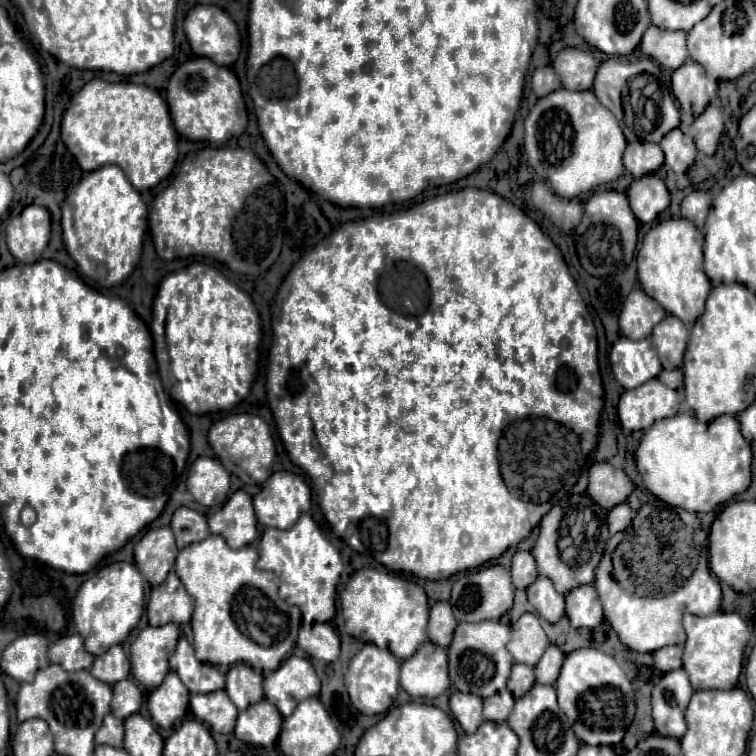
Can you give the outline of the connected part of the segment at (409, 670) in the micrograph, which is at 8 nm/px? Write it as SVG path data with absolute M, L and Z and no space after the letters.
M424 642L414 656L402 662L400 686L412 698L436 698L448 686L448 658L446 650Z

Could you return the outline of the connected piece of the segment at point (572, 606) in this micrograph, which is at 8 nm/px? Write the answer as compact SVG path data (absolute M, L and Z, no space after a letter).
M592 584L578 586L566 594L566 616L574 628L596 628L602 624L602 604Z

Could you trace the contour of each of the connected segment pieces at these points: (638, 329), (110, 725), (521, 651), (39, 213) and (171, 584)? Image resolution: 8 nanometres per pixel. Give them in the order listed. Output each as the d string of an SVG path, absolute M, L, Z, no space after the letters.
M640 288L632 290L623 302L620 312L620 332L626 338L650 338L652 328L666 316L664 308L644 294Z
M108 714L104 718L104 724L100 726L100 730L96 732L96 744L110 744L120 748L124 740L124 722L120 718L114 718L112 714Z
M526 612L512 626L512 640L508 642L508 650L516 662L534 666L548 648L548 644L550 642L540 626L538 616Z
M26 206L18 215L10 219L5 229L6 244L18 262L32 264L40 260L48 240L50 240L50 212L44 206Z
M172 570L164 584L152 588L150 600L148 600L148 622L150 626L160 624L188 624L194 612L194 600L186 592L182 580Z

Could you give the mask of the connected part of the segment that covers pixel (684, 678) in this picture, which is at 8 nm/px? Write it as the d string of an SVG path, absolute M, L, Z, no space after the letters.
M678 668L660 678L652 690L652 718L656 732L662 736L684 736L686 720L684 712L692 696L688 674Z

